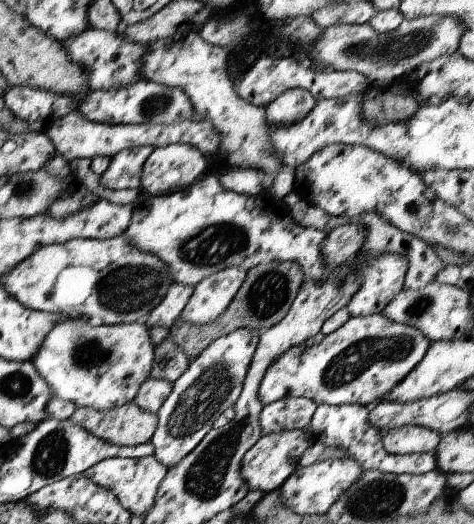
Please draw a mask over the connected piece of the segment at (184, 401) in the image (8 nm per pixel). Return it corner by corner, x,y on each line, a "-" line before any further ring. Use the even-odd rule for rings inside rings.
239,328
213,340
196,358
189,361
182,376
173,382
172,392
158,410
156,432
152,435
156,460
168,469
191,453
210,432
212,424
227,408
234,406
256,352
261,331

